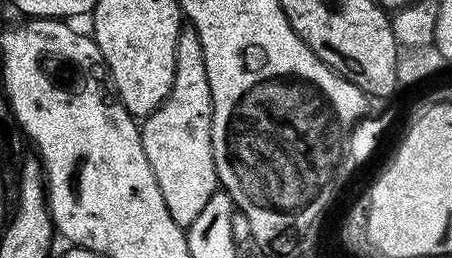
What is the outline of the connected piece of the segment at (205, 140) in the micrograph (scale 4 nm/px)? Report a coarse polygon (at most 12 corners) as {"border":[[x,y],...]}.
{"border":[[200,34],[178,37],[174,85],[140,136],[187,229],[218,189]]}

